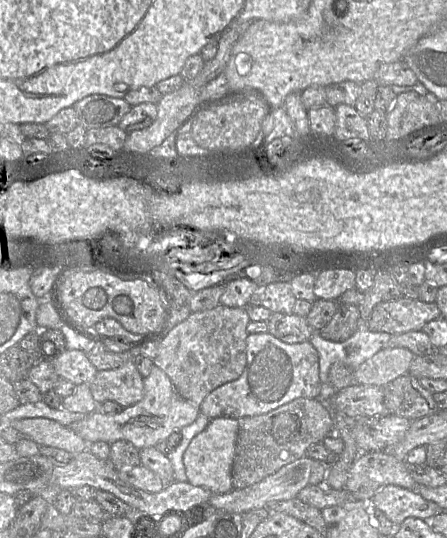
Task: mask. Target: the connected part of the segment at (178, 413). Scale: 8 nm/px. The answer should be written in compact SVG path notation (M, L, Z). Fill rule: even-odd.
M153 365L150 374L144 378L144 396L139 402L126 407L118 414L94 411L68 427L89 445L98 441L112 444L118 440L125 440L141 450L154 447L173 432L181 431L183 427L192 424L200 413L200 406L194 406L183 399L166 373Z

